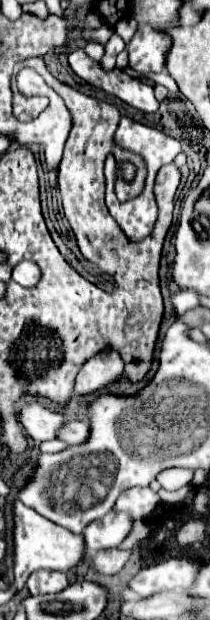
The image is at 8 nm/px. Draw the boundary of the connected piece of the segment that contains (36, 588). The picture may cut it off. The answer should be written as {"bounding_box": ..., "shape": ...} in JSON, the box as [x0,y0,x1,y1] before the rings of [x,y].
{"bounding_box":[27,571,69,595],"shape":[[[35,571],[27,579],[27,589],[31,595],[41,595],[41,593],[57,593],[69,585],[67,575],[61,571]]]}

